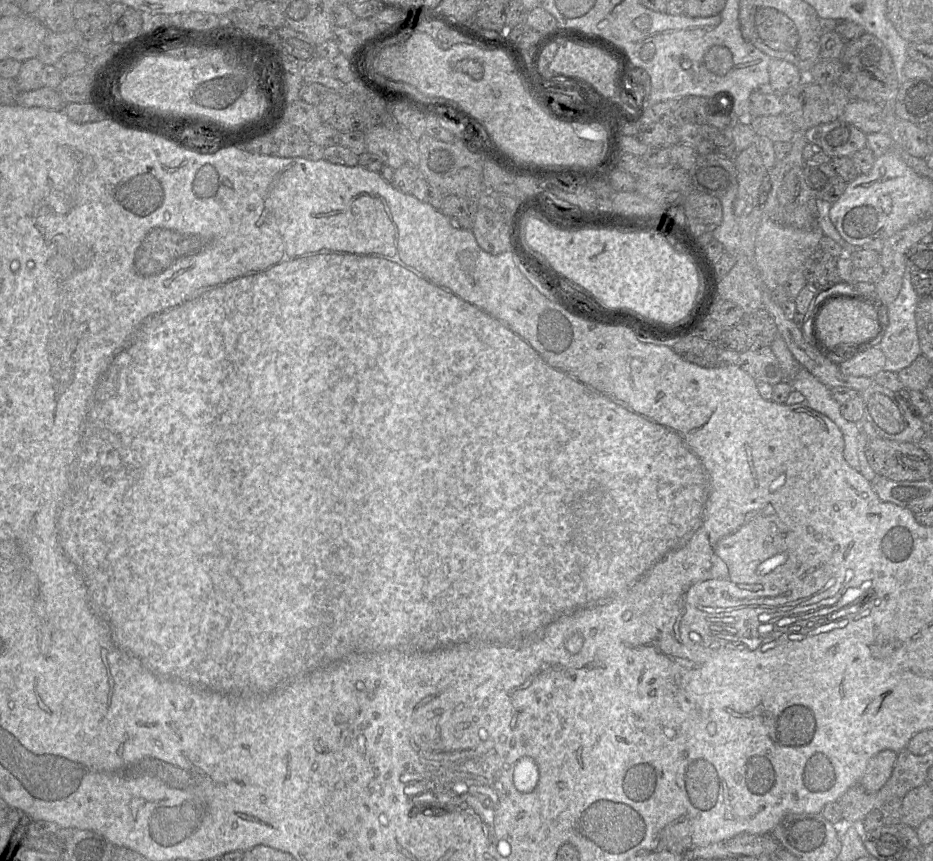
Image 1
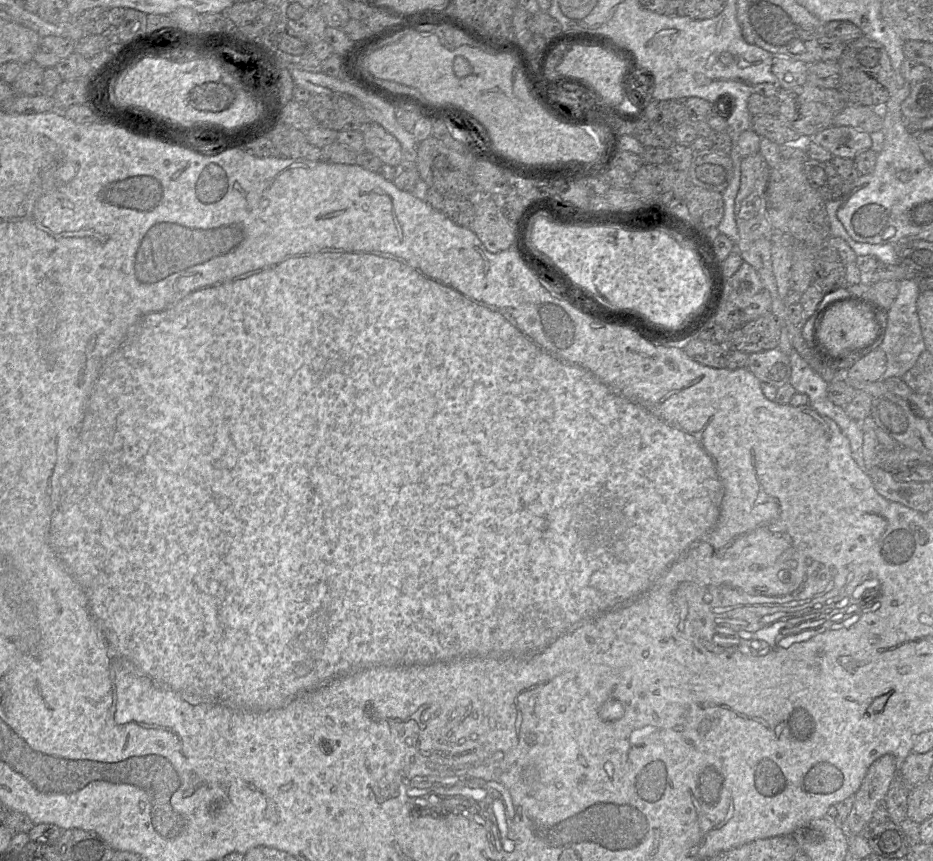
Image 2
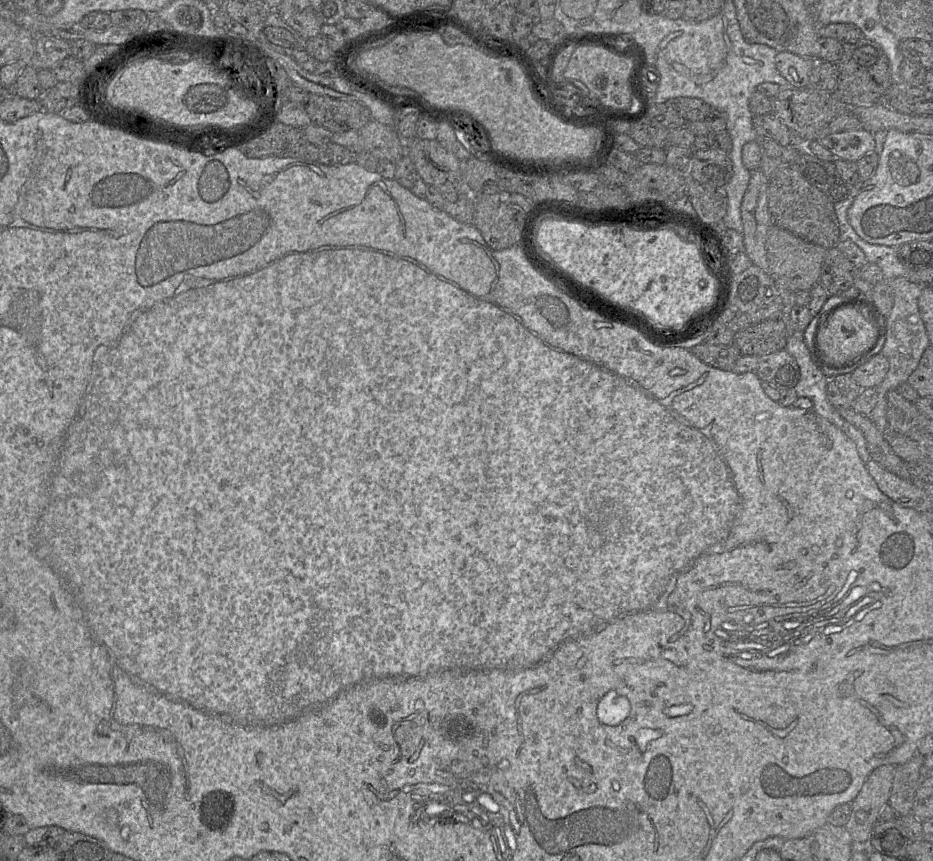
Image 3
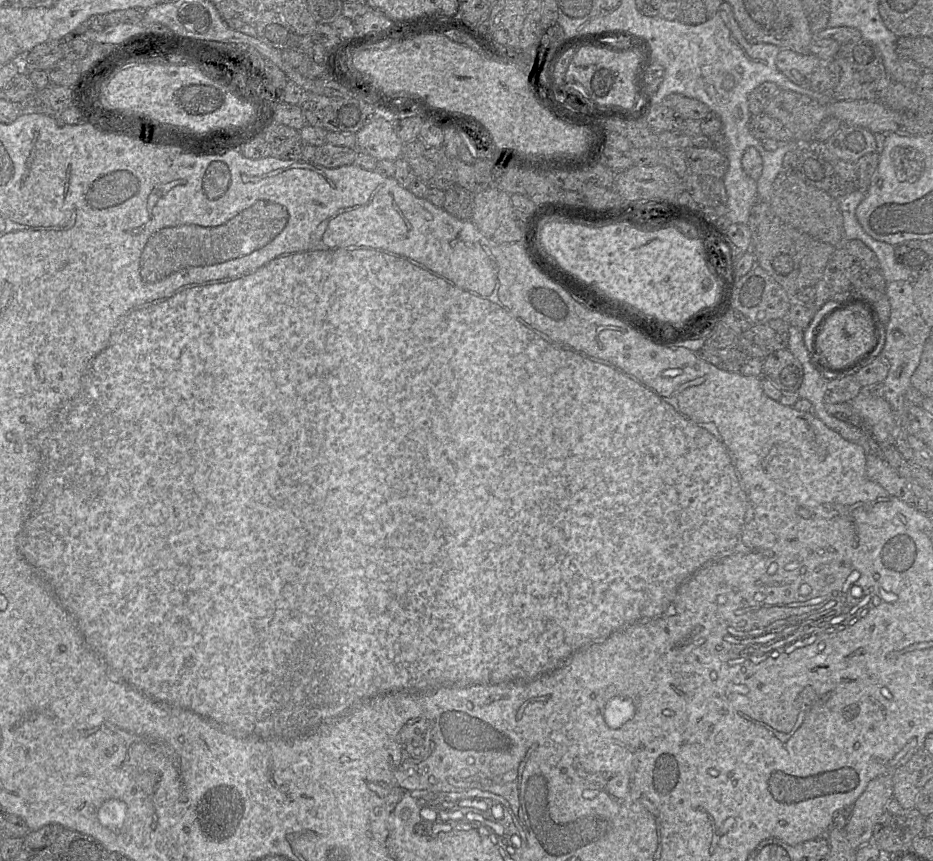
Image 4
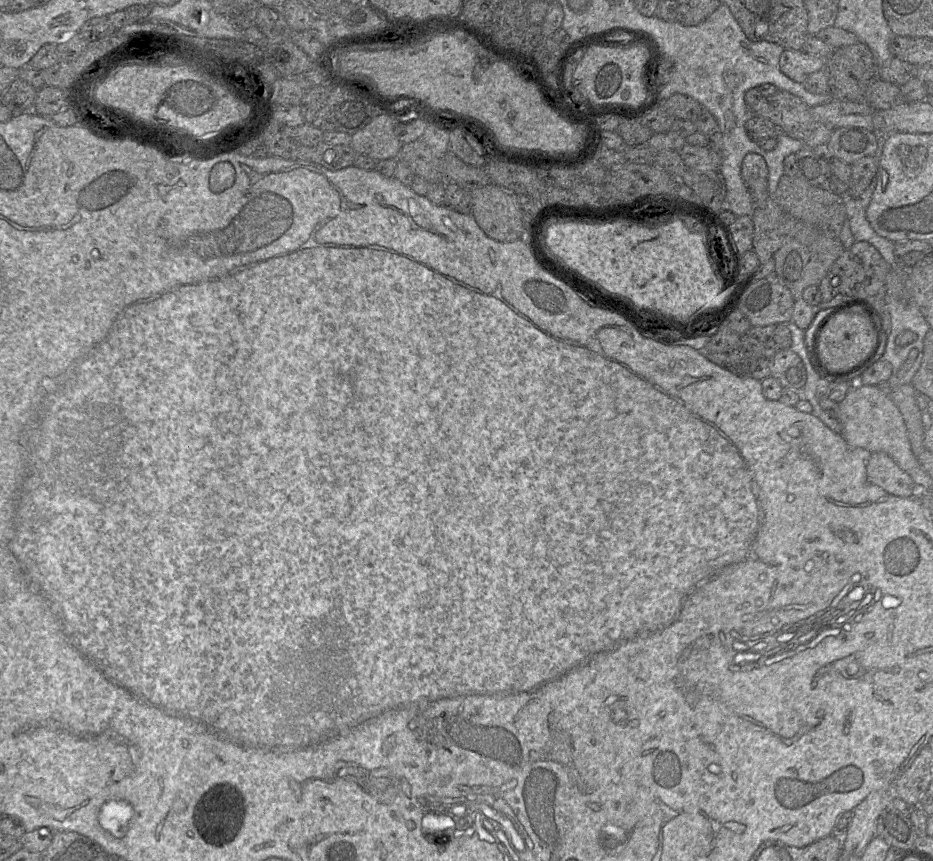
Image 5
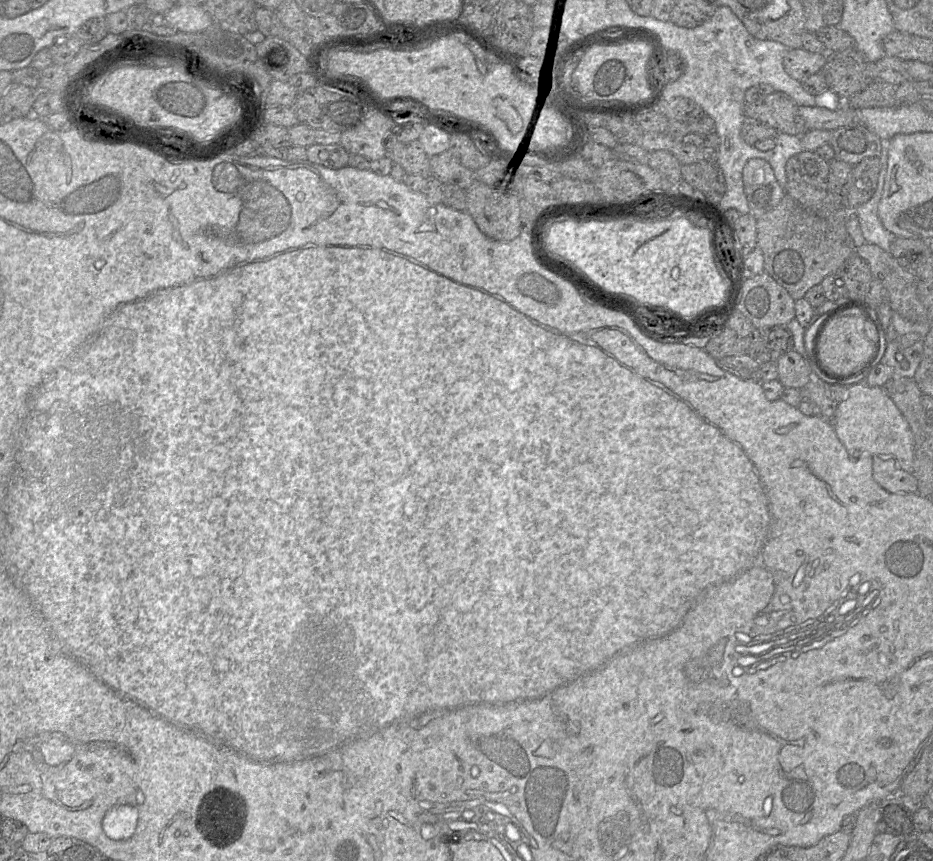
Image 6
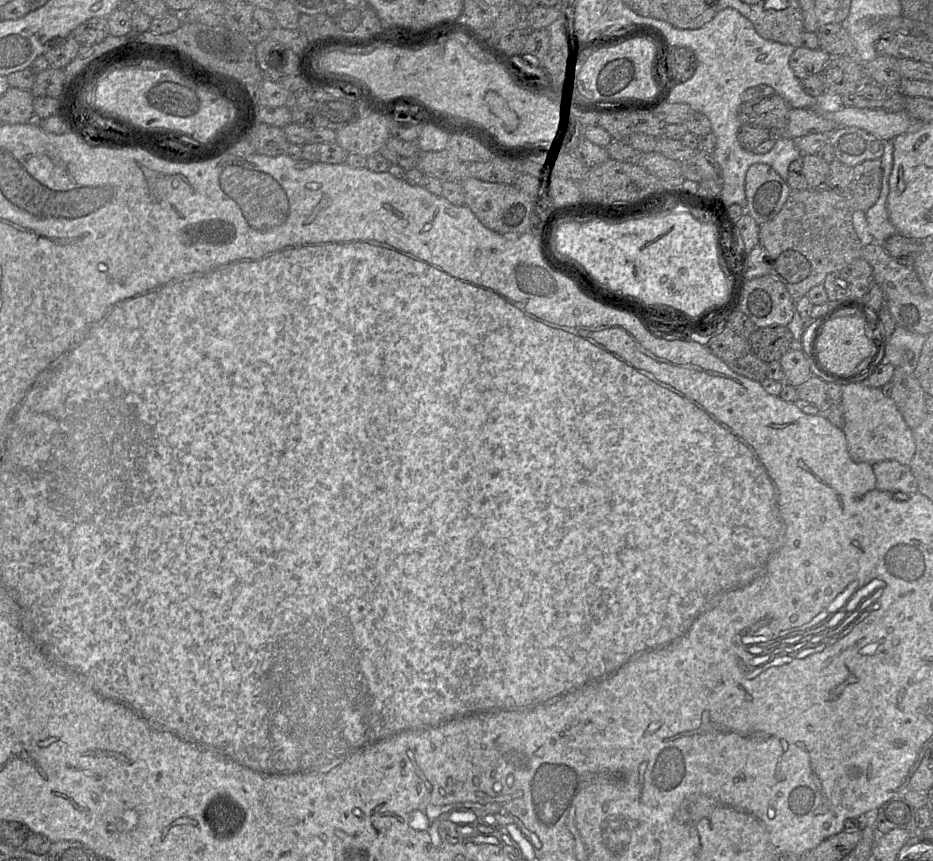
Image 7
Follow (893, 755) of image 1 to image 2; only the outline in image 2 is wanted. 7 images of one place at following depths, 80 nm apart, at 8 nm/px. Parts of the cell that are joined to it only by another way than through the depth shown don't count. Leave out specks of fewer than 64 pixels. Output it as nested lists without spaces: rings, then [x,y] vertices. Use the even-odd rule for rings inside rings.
[[[885,754],[875,760],[854,794],[852,806],[843,828],[848,834],[865,834],[870,828],[874,811],[881,805],[890,784],[898,774],[899,760],[891,754]]]

